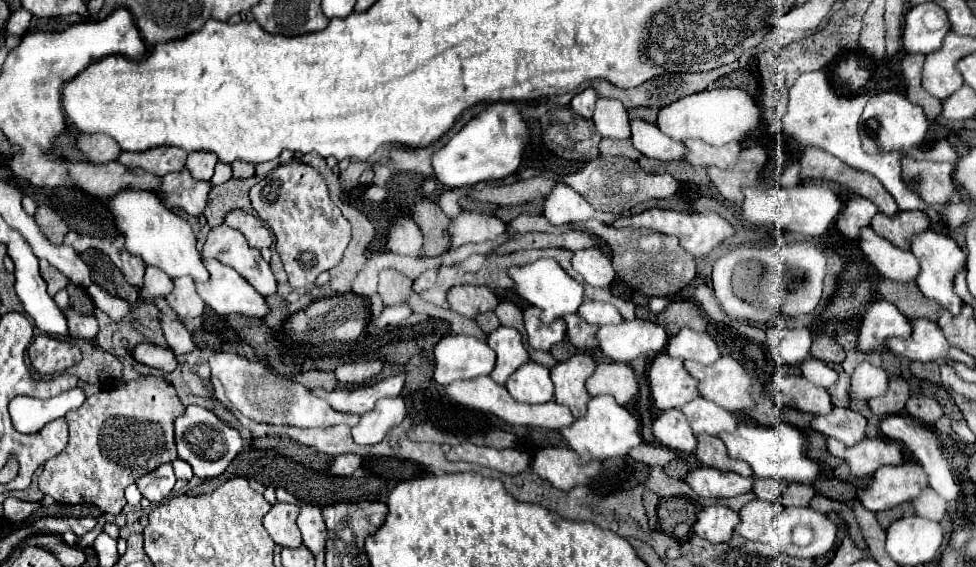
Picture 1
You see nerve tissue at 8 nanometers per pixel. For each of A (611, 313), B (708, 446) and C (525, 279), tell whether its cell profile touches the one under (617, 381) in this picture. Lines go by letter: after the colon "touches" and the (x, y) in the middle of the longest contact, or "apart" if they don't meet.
A: apart
B: apart
C: apart

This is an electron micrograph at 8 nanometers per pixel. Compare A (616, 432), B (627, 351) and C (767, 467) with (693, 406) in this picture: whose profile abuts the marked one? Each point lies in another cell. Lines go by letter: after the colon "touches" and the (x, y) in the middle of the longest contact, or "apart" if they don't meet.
A: apart
B: apart
C: touches (728, 432)

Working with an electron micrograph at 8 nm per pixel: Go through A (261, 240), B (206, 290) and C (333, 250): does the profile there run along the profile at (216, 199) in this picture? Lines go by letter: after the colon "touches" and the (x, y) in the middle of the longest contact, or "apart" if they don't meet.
A: touches (235, 209)
B: apart
C: touches (249, 195)

